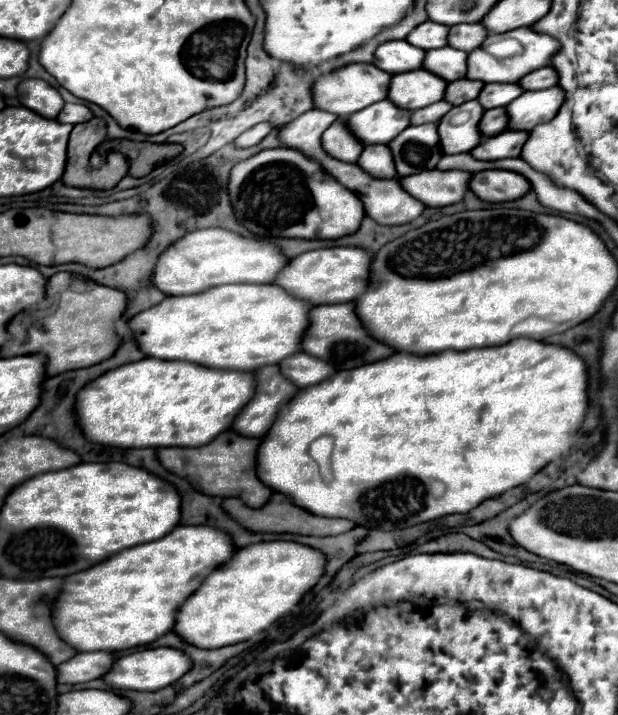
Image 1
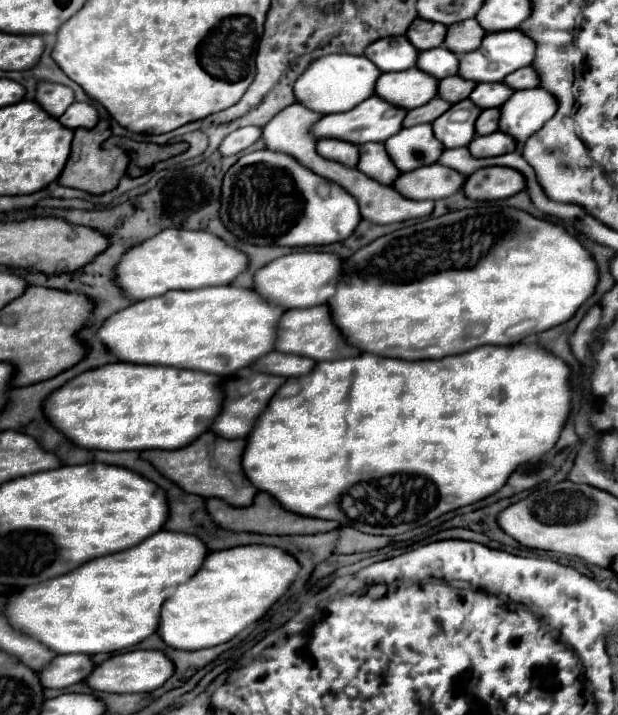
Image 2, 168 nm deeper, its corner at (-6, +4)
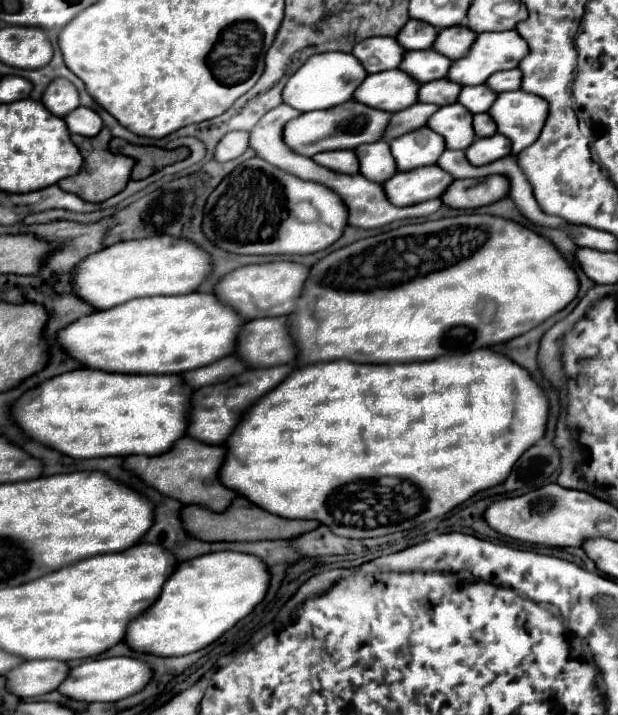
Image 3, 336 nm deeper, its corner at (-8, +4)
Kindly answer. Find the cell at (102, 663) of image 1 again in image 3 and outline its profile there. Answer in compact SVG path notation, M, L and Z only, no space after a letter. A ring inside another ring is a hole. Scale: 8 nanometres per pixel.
M28 660L6 674L10 690L20 698L56 690L68 678L70 666L60 660Z

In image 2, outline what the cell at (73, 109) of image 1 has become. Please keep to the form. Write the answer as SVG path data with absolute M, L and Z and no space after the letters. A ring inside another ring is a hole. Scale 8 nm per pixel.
M74 102L68 110L66 110L66 114L62 114L60 118L58 118L66 128L72 128L72 130L76 130L76 128L94 128L96 124L98 124L98 112L96 112L96 108L94 106L90 106L90 104L84 104L84 102Z

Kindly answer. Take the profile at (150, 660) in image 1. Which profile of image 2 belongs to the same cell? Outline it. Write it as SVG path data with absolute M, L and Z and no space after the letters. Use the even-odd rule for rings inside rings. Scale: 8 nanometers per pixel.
M132 650L110 656L108 660L94 666L84 682L96 692L110 692L110 694L134 694L134 692L152 692L160 688L174 672L174 664L158 650Z

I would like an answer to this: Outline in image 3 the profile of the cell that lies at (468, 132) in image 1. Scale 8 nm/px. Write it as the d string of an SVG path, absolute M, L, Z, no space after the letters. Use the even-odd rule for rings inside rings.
M462 104L442 106L434 116L430 116L428 128L440 134L450 150L466 150L474 142L472 112Z

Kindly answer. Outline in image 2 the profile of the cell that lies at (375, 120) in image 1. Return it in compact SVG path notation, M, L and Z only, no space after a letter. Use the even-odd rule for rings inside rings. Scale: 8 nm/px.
M370 96L370 98L366 98L364 102L360 102L358 106L354 106L348 112L322 116L322 120L318 120L318 124L314 124L310 128L310 134L316 140L336 138L336 140L344 140L344 142L350 142L350 144L366 144L366 142L374 142L374 140L386 142L386 138L394 136L402 128L402 116L406 116L404 108L392 106L392 104L388 104L386 100L382 100L378 96Z

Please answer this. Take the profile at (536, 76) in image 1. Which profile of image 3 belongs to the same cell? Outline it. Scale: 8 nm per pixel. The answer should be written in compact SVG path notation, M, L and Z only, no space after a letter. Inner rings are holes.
M504 70L504 72L496 72L492 74L486 84L494 90L494 92L508 92L508 90L518 90L520 88L520 80L522 80L522 72L516 70Z

